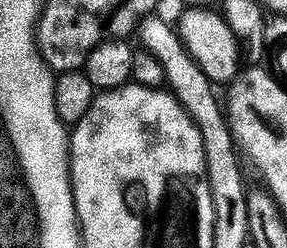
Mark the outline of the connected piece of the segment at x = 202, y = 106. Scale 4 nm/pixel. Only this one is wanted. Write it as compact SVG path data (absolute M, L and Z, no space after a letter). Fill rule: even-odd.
M145 16L138 23L138 35L140 42L152 53L151 61L164 69L164 78L167 89L180 102L180 107L192 117L192 123L200 130L204 141L204 155L208 161L208 185L212 188L214 200L214 212L220 210L220 218L228 218L228 226L232 226L232 214L240 210L240 206L248 206L249 195L244 192L244 178L240 175L240 164L236 160L238 152L236 143L230 133L229 121L225 111L220 108L220 102L216 99L214 83L194 64L194 60L186 52L186 48L180 42L179 33L164 18L157 16Z

